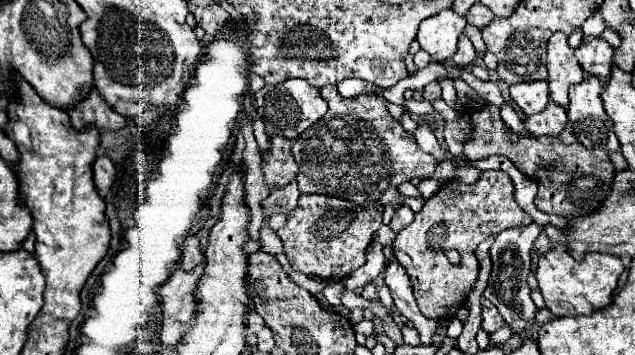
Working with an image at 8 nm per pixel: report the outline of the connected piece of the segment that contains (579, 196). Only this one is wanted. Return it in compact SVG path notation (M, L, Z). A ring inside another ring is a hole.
M493 106L493 110L473 110L469 116L475 126L473 138L465 142L465 154L469 160L481 160L495 154L507 156L525 176L539 182L539 198L535 198L535 206L541 212L559 214L565 218L587 216L601 208L603 200L609 196L615 166L605 150L583 148L583 144L577 140L567 144L557 136L519 136L505 126L497 106Z

